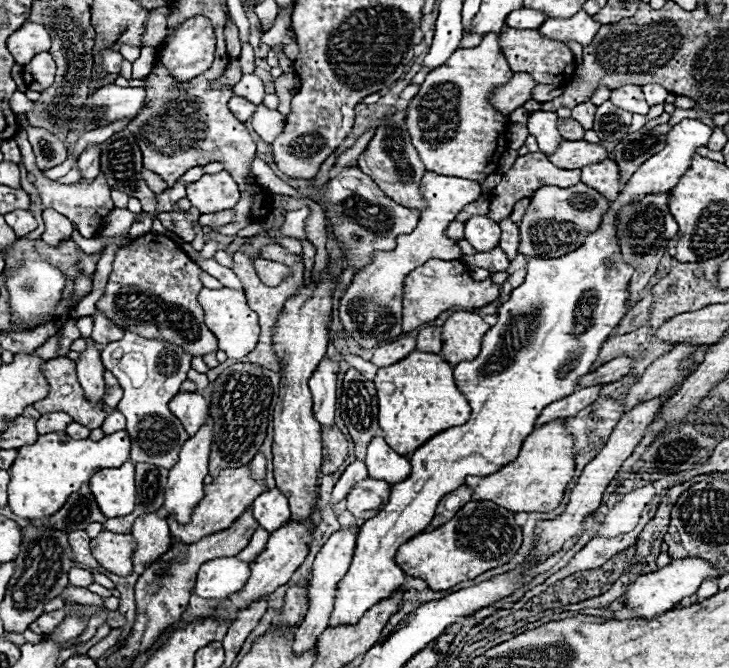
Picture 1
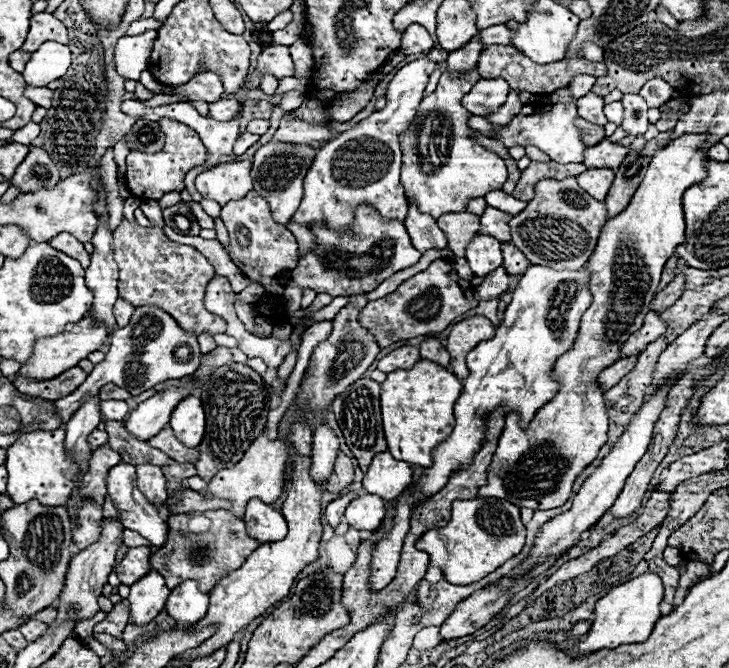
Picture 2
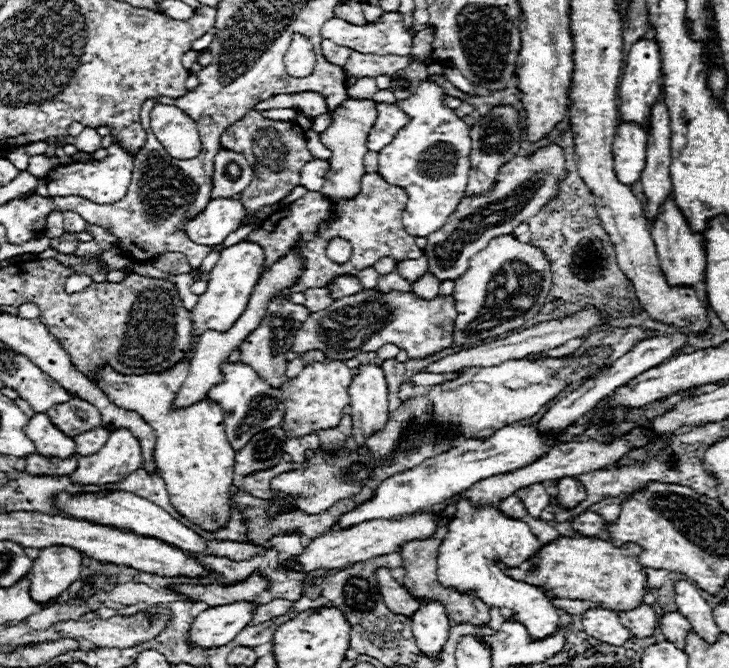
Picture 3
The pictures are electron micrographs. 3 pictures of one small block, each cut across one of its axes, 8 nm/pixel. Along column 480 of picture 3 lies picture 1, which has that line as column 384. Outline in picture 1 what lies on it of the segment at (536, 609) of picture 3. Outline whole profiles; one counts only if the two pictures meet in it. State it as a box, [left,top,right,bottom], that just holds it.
[330,118,712,626]

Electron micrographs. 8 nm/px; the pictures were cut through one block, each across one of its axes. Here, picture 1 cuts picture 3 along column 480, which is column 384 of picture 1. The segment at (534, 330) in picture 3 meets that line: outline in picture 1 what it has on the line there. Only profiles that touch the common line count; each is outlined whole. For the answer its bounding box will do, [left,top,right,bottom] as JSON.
[370,338,416,368]

